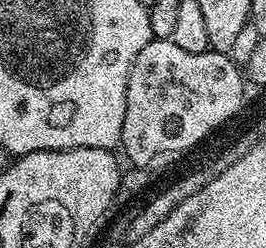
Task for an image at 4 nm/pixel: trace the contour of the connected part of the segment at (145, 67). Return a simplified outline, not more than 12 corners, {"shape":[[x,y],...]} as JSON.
{"shape":[[150,41],[128,75],[120,149],[149,166],[241,111],[230,55]]}

